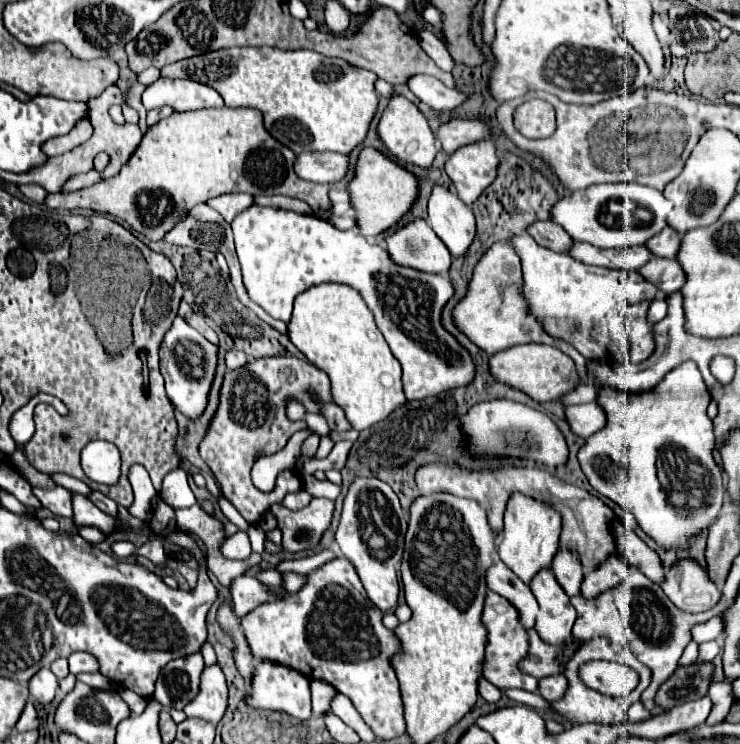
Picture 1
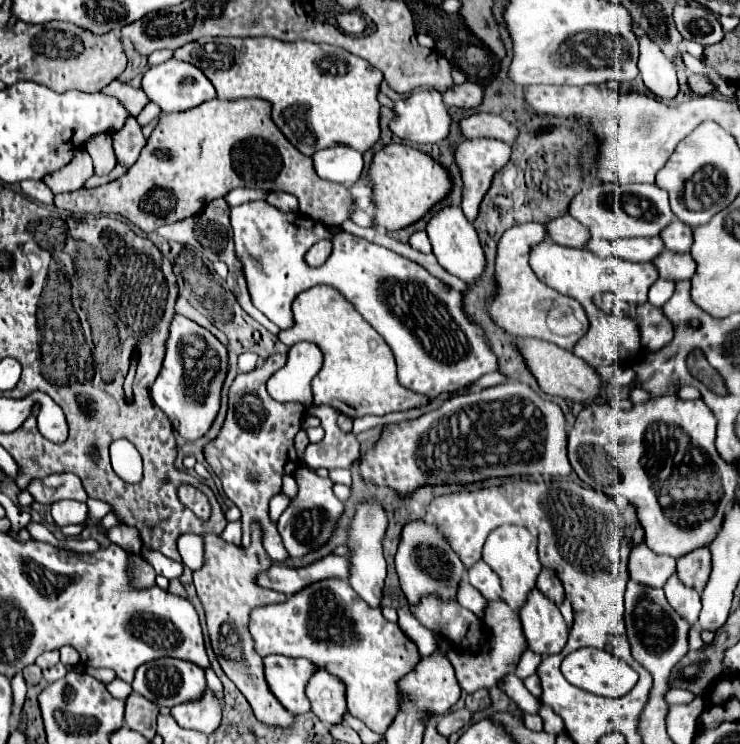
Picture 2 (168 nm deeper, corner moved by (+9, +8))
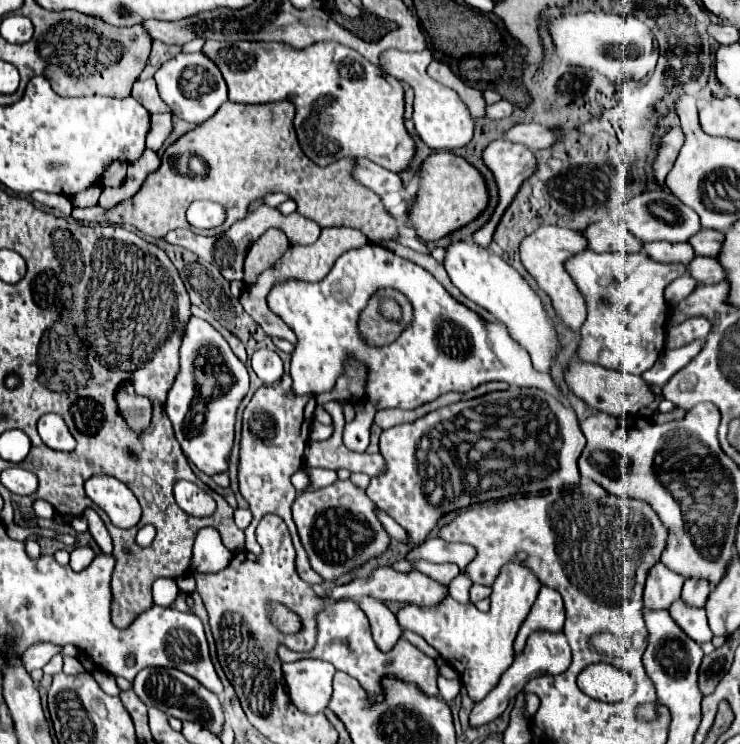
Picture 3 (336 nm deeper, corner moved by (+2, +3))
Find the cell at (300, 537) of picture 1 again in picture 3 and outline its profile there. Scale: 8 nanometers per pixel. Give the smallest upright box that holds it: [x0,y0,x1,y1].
[292,480,390,580]

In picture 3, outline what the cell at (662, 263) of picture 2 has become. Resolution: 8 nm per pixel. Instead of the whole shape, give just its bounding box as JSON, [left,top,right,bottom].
[686,256,724,284]

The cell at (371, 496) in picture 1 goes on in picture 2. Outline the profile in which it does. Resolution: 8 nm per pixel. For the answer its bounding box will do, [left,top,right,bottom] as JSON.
[349,503,387,607]

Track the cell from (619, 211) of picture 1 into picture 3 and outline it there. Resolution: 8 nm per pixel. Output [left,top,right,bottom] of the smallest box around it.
[610,190,700,242]

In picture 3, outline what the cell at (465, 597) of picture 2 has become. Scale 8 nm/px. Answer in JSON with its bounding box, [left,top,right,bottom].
[448,574,472,604]

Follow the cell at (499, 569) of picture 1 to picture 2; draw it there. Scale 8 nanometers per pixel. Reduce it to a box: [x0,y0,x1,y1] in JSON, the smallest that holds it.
[467,561,499,599]

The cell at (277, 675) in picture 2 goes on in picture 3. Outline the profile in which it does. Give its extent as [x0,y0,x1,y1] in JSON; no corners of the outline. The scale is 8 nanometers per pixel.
[282,660,334,714]

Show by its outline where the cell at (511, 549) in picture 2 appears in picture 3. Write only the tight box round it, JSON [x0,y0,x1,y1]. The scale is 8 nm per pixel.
[398,552,542,702]

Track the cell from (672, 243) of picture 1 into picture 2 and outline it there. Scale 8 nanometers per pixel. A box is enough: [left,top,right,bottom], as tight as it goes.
[661,219,693,253]

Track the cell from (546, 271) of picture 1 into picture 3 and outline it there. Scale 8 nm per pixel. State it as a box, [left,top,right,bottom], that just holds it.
[564,250,686,374]

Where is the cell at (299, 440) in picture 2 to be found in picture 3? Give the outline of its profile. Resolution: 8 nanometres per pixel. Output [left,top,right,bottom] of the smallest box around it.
[302,466,338,492]

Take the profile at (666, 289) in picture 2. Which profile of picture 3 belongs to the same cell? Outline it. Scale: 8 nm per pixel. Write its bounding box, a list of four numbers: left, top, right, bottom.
[664,274,696,306]

